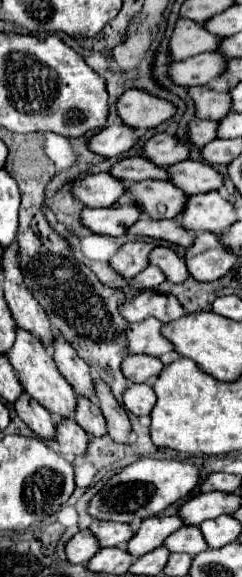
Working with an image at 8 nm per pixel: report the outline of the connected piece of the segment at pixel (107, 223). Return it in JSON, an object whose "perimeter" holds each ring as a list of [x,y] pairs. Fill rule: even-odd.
{"perimeter":[[[115,202],[107,208],[83,208],[79,214],[79,222],[93,234],[123,236],[125,228],[135,224],[139,216],[141,210],[133,208],[133,202]]]}

